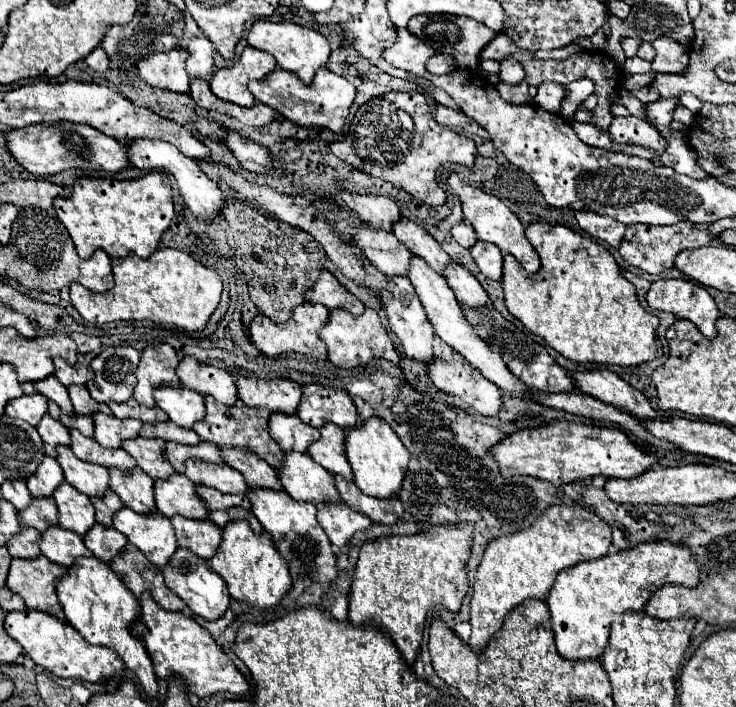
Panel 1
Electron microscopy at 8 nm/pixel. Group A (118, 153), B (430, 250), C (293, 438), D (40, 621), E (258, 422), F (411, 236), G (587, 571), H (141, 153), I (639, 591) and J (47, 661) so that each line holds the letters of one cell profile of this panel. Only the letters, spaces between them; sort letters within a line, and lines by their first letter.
A
B F
C
D J
E
G I
H

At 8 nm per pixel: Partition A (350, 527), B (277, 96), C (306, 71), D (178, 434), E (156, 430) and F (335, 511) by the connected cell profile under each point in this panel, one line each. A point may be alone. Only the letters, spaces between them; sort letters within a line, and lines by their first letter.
A F
B
C
D E

